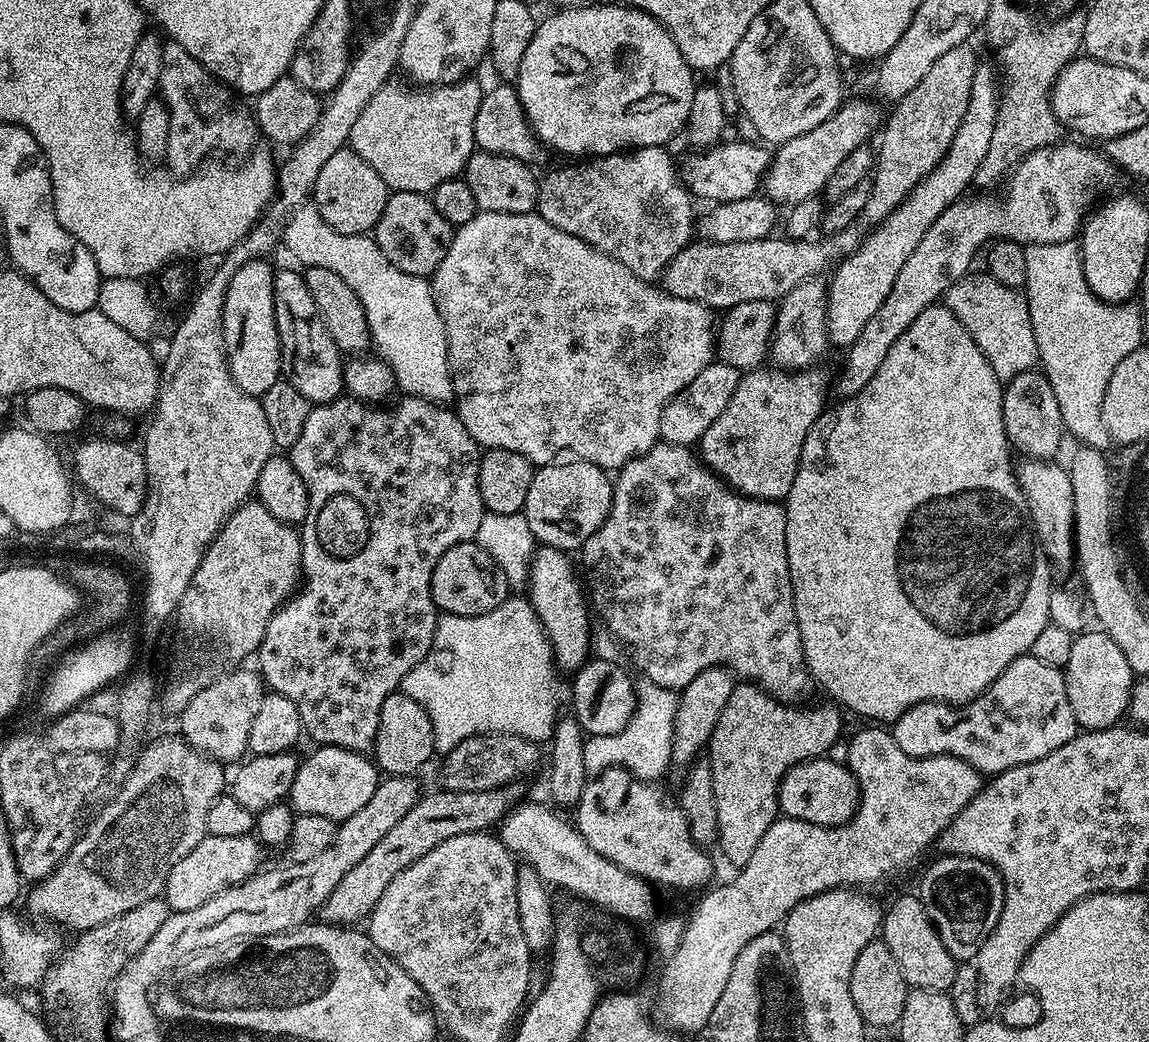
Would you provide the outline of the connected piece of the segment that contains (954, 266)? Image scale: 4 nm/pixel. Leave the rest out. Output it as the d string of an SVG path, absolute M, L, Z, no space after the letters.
M1064 143L1039 148L1022 158L1007 177L1001 196L976 194L980 196L973 200L961 198L934 218L934 226L926 230L914 254L910 254L902 270L898 270L898 278L894 278L886 302L878 306L878 314L872 315L870 322L862 326L862 334L847 345L844 373L834 380L837 397L847 398L864 389L866 382L878 374L878 366L882 366L886 354L890 354L890 346L898 342L898 334L902 334L922 310L937 303L956 280L969 275L971 268L968 267L976 251L980 247L983 249L993 238L1012 240L1025 246L1077 239L1086 213L1097 203L1096 195L1115 186L1118 168L1103 151Z

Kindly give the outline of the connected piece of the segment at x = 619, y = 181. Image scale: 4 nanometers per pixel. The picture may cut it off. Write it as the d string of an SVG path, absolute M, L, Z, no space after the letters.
M664 146L633 148L587 162L572 162L569 168L556 168L545 180L543 177L539 181L535 211L546 218L550 226L558 226L558 230L566 230L566 234L574 234L574 238L582 238L582 242L622 262L639 280L655 281L655 276L657 279L663 273L664 267L694 236L694 200L678 175L677 165L676 168L672 165L668 150Z

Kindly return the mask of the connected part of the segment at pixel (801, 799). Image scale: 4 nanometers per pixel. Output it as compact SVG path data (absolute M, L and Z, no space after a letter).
M832 759L808 760L805 764L796 764L785 774L780 783L780 812L787 819L817 824L823 828L839 828L841 824L847 824L852 815L856 813L856 808L860 804L858 782L848 769L847 763L840 761L839 764L838 761Z

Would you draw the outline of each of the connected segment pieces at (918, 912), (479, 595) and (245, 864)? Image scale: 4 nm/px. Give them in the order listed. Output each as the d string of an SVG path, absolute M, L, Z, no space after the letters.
M919 895L900 896L886 908L882 916L882 939L886 946L890 946L890 954L894 954L894 959L902 969L902 978L906 978L908 985L912 988L947 992L950 982L954 982L958 962L946 950Z
M467 540L458 546L450 546L450 550L438 558L438 566L434 566L432 597L441 613L450 616L481 616L502 606L509 596L506 574L502 574L502 569L478 543Z
M255 835L239 836L238 838L222 838L221 836L204 836L182 862L174 865L174 870L164 883L163 899L168 901L169 909L173 912L194 910L202 906L202 902L210 902L218 894L230 890L248 880L261 871L260 851L262 845Z

